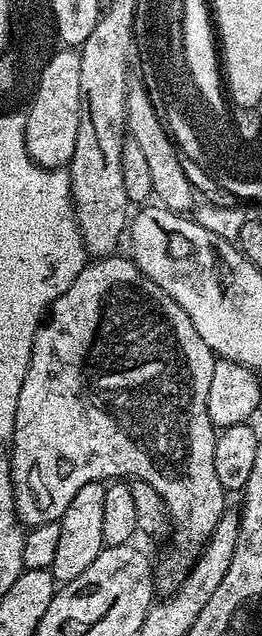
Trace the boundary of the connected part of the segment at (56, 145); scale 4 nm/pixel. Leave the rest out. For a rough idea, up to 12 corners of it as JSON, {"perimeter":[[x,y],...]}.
{"perimeter":[[60,49],[40,70],[24,116],[40,167],[68,168],[79,137],[80,54]]}

